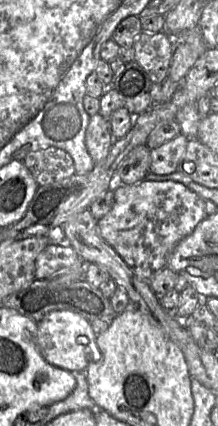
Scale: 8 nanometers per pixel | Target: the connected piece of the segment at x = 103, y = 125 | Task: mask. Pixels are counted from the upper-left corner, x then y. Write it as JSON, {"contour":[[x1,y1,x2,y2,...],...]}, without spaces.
{"contour":[[100,113,91,115,86,128,85,144,95,164,106,158,113,141,108,118]]}

